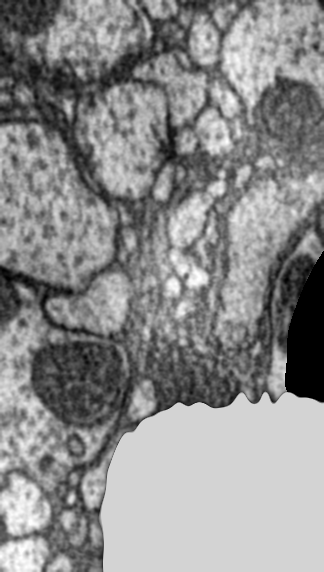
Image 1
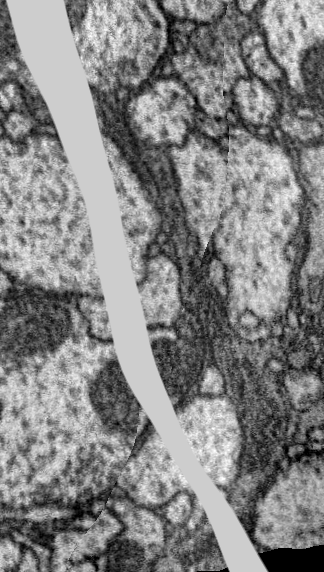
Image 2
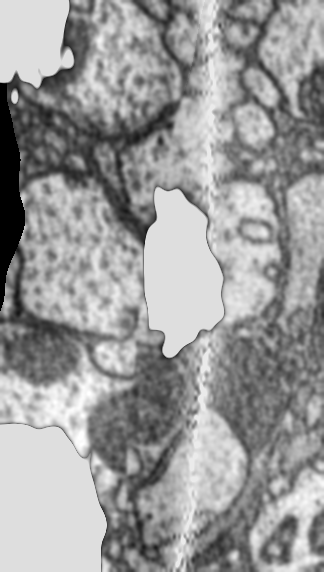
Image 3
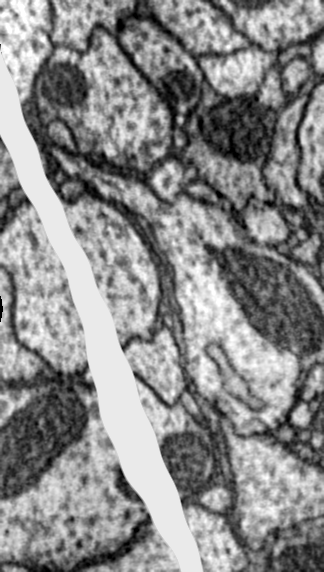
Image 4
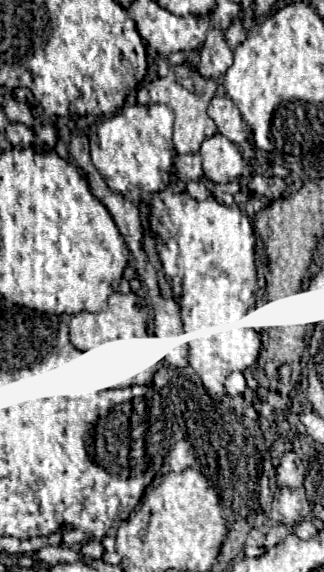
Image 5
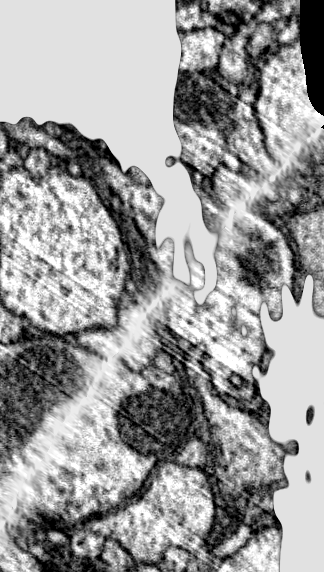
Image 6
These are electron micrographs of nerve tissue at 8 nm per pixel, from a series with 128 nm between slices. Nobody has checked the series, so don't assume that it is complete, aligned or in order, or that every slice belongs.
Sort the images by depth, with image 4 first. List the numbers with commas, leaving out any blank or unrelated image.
4, 6, 2, 5, 3, 1

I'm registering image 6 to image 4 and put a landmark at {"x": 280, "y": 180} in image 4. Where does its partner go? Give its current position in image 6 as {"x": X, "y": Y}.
{"x": 253, "y": 151}

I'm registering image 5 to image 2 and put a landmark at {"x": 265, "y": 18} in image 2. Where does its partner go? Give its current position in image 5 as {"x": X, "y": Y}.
{"x": 239, "y": 78}

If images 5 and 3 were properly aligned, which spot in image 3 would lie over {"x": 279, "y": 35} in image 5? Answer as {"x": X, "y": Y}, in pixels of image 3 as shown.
{"x": 320, "y": 5}

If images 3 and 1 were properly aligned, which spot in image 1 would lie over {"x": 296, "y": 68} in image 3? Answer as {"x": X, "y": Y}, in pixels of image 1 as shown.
{"x": 262, "y": 82}

